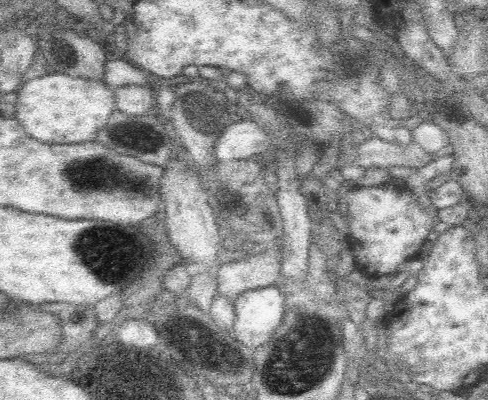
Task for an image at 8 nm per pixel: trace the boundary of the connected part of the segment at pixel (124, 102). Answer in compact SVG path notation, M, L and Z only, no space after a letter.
M124 86L116 90L116 110L138 118L150 116L156 106L156 96L146 86Z

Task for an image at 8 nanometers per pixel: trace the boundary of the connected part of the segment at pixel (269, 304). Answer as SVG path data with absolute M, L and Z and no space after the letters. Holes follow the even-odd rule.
M276 286L244 292L236 298L234 306L232 306L232 300L220 296L220 298L214 298L214 302L208 306L208 314L216 322L216 326L220 326L222 330L226 330L230 334L232 340L236 340L236 336L238 336L238 344L244 344L244 348L246 350L250 348L252 352L272 340L274 332L278 330L278 326L282 324L282 318L286 314L284 296ZM234 306L236 306L236 326L234 326ZM232 328L236 330L236 336L234 336Z

